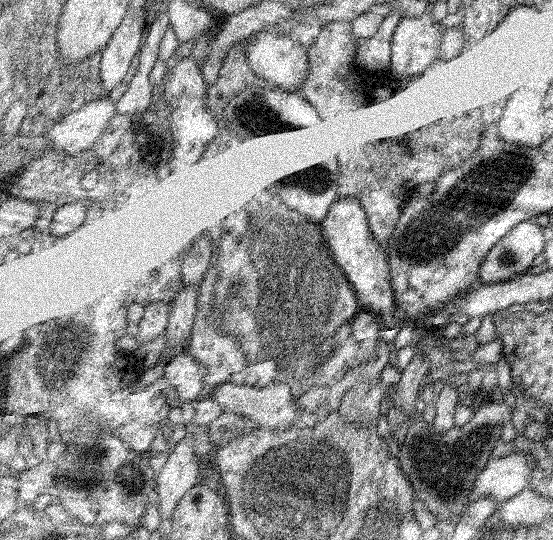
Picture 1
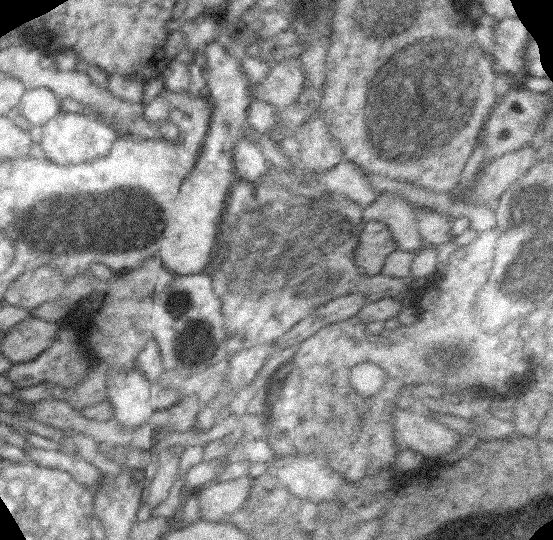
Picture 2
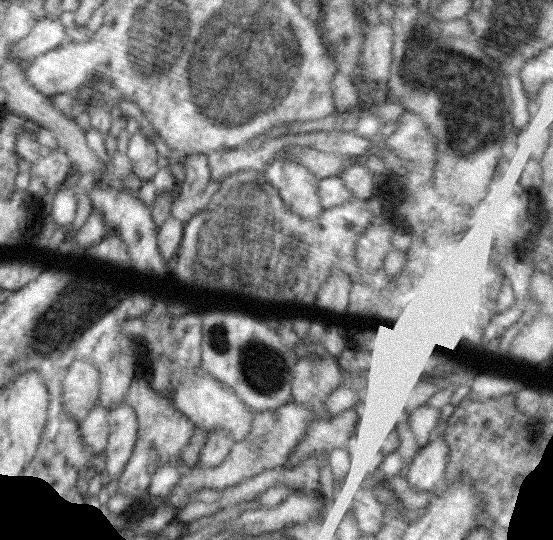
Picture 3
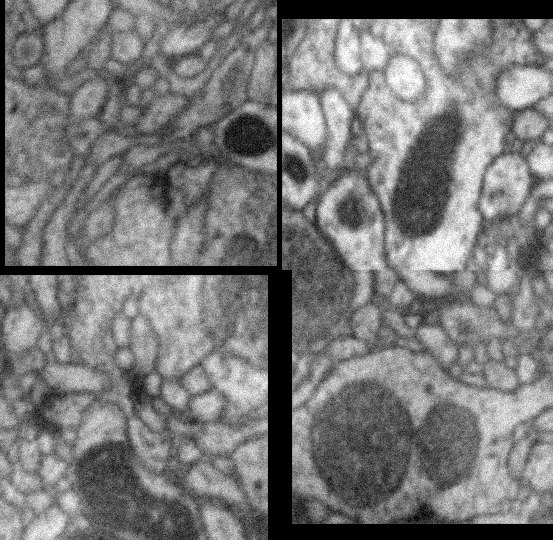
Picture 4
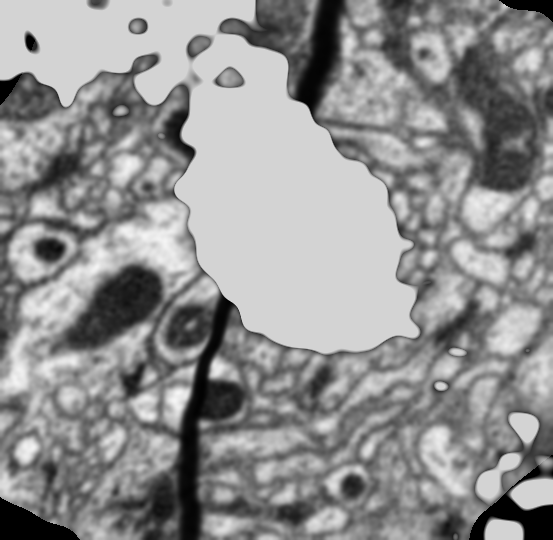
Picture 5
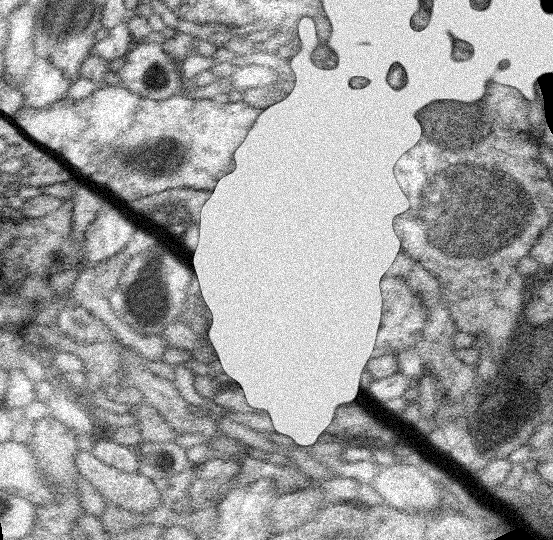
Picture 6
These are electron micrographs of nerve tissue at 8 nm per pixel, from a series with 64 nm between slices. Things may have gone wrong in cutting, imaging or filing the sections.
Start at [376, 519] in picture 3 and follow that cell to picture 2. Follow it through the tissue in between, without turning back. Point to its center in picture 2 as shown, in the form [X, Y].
[168, 468]

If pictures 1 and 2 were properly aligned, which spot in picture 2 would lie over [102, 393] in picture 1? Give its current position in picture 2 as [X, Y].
[452, 298]

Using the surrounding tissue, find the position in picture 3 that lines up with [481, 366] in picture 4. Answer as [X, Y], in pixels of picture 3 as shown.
[109, 120]

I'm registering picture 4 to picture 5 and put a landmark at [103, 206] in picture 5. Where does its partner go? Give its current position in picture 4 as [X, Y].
[485, 260]

